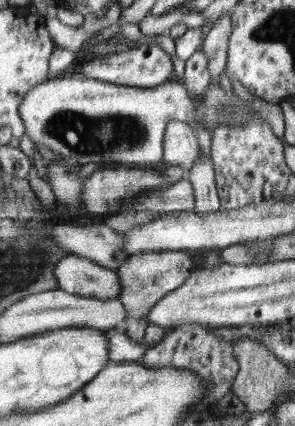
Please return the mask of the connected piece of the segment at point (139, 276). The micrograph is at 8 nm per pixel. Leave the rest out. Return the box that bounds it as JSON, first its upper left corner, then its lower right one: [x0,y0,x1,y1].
[117,251,194,343]

